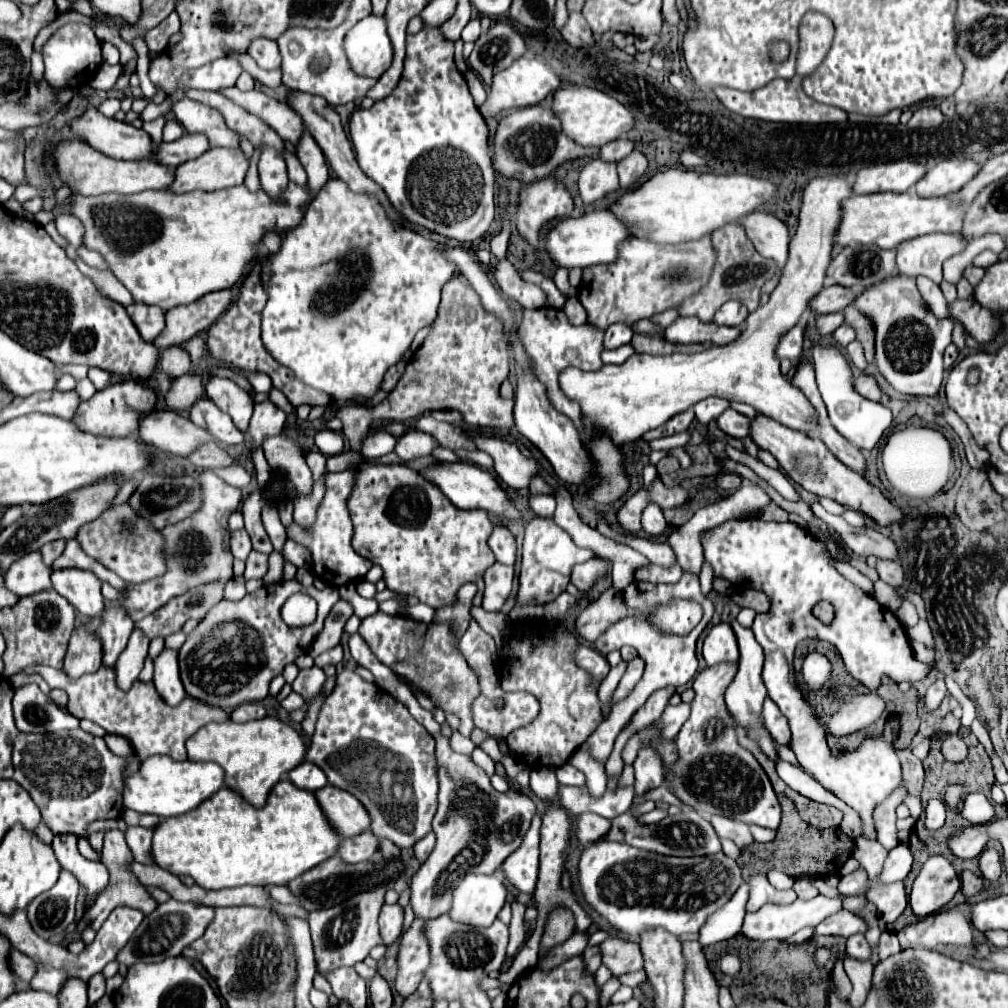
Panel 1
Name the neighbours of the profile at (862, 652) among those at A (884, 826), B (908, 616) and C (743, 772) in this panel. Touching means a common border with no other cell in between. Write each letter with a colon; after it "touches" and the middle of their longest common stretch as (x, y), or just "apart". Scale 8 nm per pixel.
A: touches (874, 809)
B: touches (899, 621)
C: apart

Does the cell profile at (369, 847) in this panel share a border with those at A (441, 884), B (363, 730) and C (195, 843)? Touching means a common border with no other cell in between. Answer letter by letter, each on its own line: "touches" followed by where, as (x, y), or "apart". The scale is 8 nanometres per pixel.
A: apart
B: touches (373, 833)
C: touches (337, 846)

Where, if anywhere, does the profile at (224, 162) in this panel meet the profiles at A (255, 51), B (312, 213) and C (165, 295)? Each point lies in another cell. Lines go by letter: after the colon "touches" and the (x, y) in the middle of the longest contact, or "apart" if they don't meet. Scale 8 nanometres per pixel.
A: apart
B: apart
C: touches (203, 190)

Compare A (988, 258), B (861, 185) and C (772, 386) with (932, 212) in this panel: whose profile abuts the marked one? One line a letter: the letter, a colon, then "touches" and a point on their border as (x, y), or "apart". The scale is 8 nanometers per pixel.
A: apart
B: touches (877, 192)
C: touches (838, 220)

